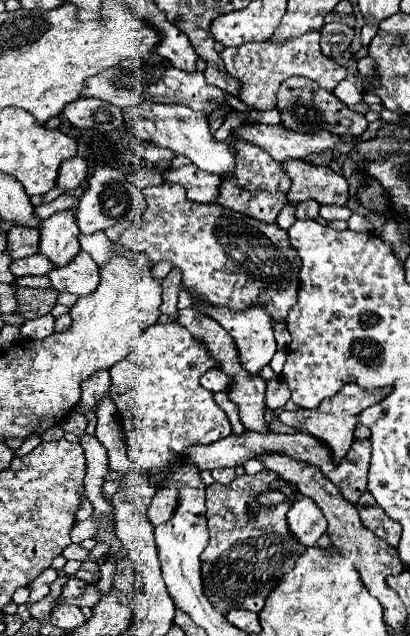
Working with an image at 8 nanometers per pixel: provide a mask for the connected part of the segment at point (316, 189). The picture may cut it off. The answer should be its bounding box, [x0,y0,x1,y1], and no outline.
[281,157,349,205]

